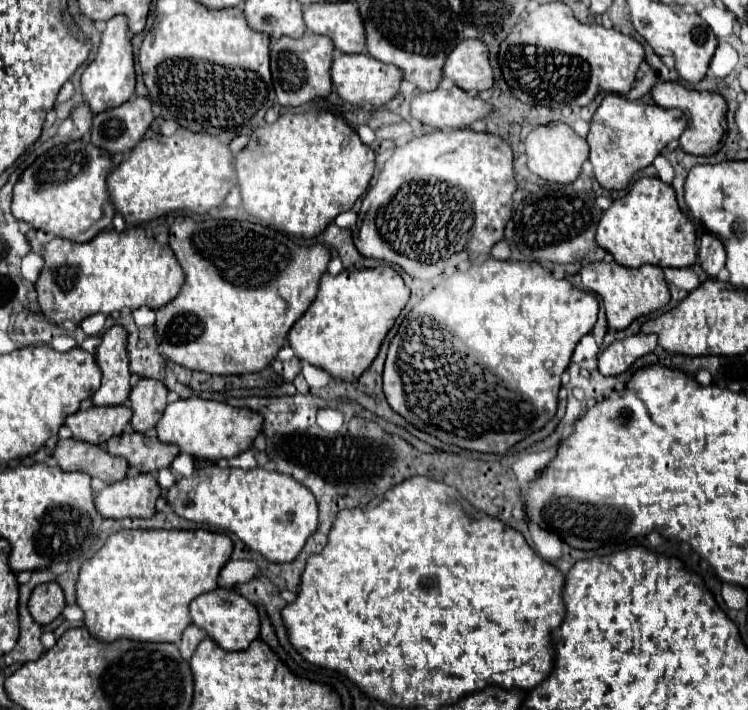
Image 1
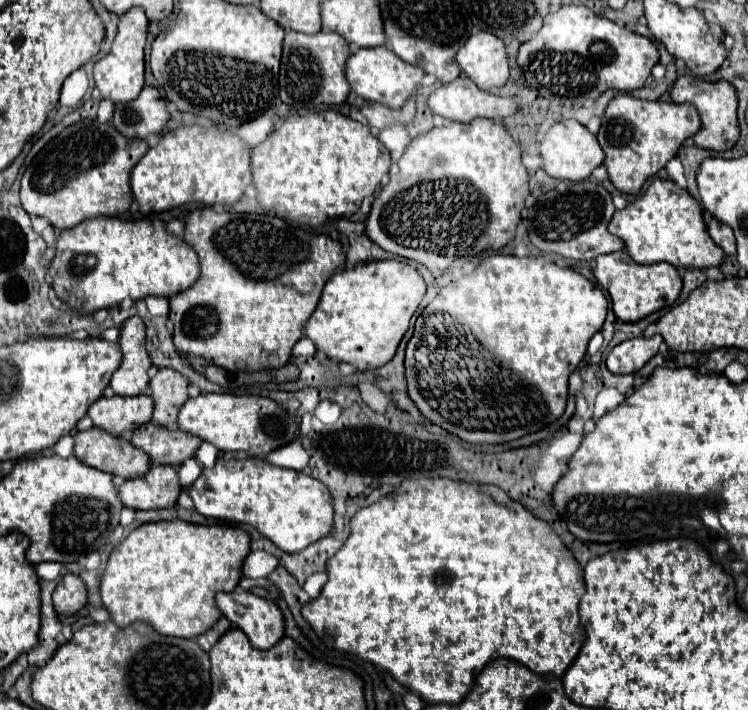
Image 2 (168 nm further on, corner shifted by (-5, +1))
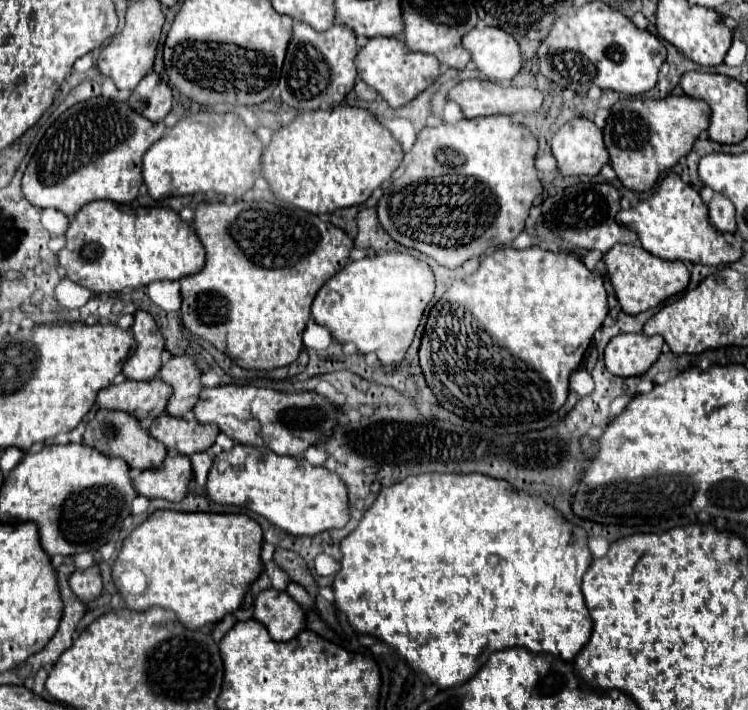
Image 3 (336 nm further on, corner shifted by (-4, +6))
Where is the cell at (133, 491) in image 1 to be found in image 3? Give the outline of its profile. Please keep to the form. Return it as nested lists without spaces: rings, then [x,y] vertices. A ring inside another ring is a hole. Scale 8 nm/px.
[[[166,457],[164,465],[142,471],[134,477],[134,489],[148,499],[182,501],[188,495],[188,483],[192,479],[190,457]]]

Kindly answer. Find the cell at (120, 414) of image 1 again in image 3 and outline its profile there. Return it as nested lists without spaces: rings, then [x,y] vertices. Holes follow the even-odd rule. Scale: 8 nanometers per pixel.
[[[126,379],[118,385],[110,385],[98,393],[98,405],[102,409],[120,409],[132,413],[142,423],[154,421],[166,411],[166,401],[170,399],[170,385],[162,379],[132,381]]]

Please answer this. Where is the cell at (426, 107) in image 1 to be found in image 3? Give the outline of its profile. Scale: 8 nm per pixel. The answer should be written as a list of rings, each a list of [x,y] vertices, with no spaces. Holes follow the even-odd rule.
[[[468,79],[450,89],[450,99],[462,107],[464,117],[472,119],[496,113],[534,113],[540,109],[544,95],[534,87],[502,87],[490,81]]]

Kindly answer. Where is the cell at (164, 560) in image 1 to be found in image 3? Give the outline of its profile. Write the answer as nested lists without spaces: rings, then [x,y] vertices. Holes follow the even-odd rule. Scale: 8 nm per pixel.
[[[160,509],[136,527],[124,541],[122,551],[114,563],[114,583],[122,593],[128,609],[146,611],[150,607],[172,609],[176,617],[190,629],[200,629],[206,623],[220,621],[224,615],[236,611],[250,585],[264,571],[262,559],[262,527],[242,513],[180,513]]]

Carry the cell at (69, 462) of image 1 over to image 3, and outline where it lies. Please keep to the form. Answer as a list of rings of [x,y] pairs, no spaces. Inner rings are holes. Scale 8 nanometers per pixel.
[[[98,409],[96,411],[96,415],[86,425],[84,443],[102,451],[102,453],[112,455],[112,457],[122,457],[128,461],[128,465],[132,469],[140,469],[140,471],[154,469],[154,467],[162,465],[166,459],[166,453],[168,453],[160,441],[154,441],[154,437],[150,437],[148,429],[144,429],[138,419],[134,419],[130,413],[112,411],[112,409]]]

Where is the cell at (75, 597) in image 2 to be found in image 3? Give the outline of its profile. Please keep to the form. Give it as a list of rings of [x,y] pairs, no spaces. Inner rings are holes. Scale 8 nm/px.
[[[94,563],[94,565],[88,567],[88,569],[76,571],[76,573],[70,577],[70,587],[72,587],[72,591],[74,591],[84,603],[98,599],[100,593],[102,593],[102,587],[104,587],[98,563]]]

